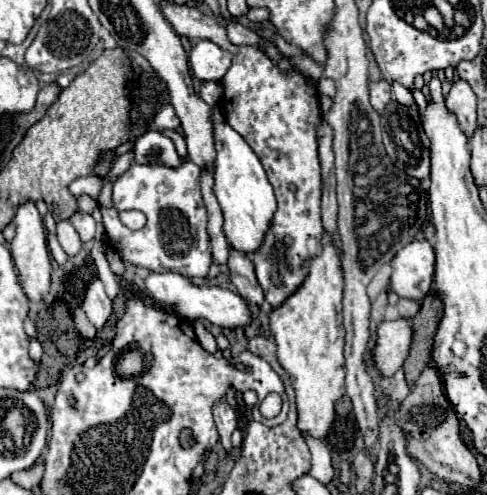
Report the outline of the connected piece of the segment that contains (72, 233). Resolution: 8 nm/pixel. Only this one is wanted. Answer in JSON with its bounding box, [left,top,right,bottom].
[56,220,82,256]

